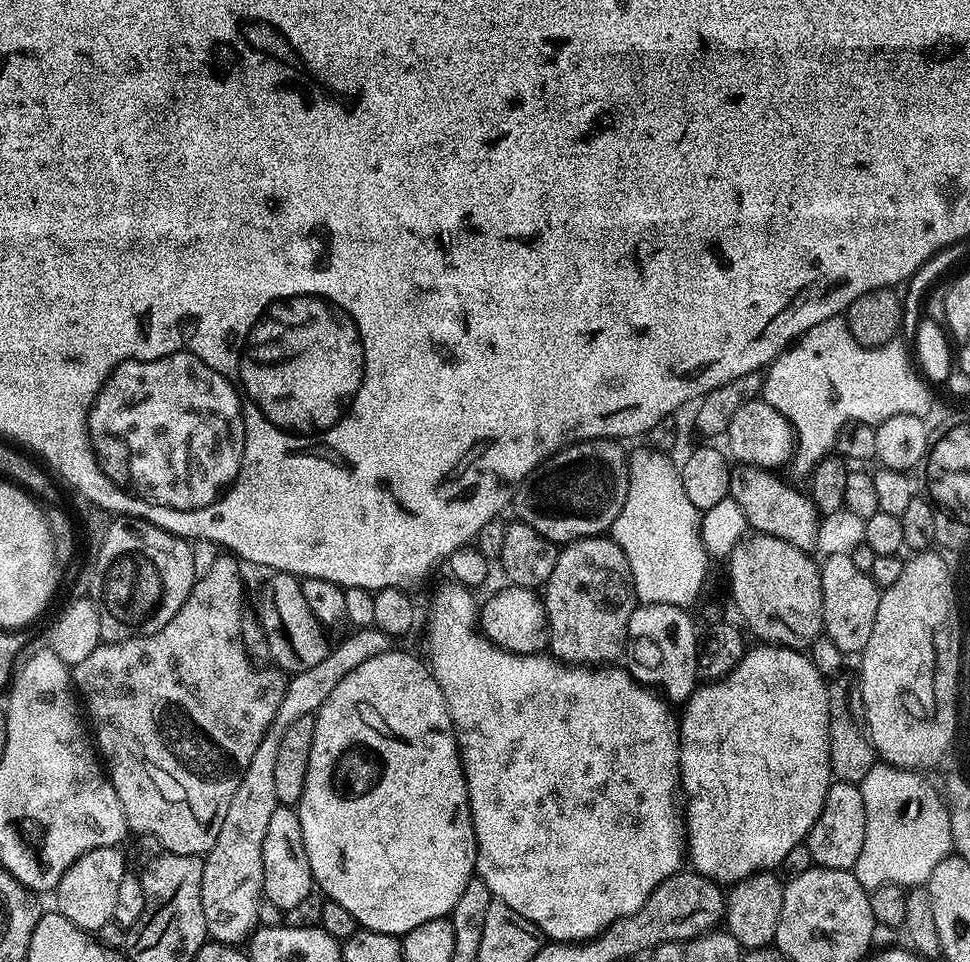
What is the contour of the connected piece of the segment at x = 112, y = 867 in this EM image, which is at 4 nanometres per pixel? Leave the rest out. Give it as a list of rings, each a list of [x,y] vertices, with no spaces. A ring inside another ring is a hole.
[[[119,847],[95,848],[82,858],[78,858],[62,874],[61,880],[54,889],[56,896],[55,911],[61,912],[74,926],[84,929],[89,934],[96,934],[100,927],[113,921],[114,906],[117,904],[118,886],[121,885],[126,869],[124,856]]]

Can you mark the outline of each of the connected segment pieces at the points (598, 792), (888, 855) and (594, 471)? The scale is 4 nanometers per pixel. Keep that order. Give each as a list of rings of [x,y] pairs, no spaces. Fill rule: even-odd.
[[[448,582],[448,585],[441,590],[436,596],[436,601],[432,604],[432,613],[428,616],[430,624],[428,630],[428,652],[432,655],[430,659],[430,667],[432,675],[436,677],[438,686],[442,690],[442,694],[446,698],[446,706],[450,710],[450,718],[452,726],[456,729],[456,746],[460,749],[460,761],[464,763],[464,777],[468,783],[468,801],[470,802],[470,810],[472,811],[472,821],[474,822],[474,834],[476,835],[476,871],[475,875],[482,882],[486,882],[486,886],[490,886],[493,897],[495,899],[506,902],[506,906],[510,906],[510,910],[518,910],[518,914],[522,914],[522,918],[530,918],[530,922],[534,922],[540,927],[545,937],[552,942],[579,942],[582,940],[591,940],[604,929],[610,927],[614,921],[620,916],[629,916],[634,914],[646,902],[646,898],[650,898],[650,894],[662,882],[666,882],[666,878],[670,878],[676,872],[681,871],[683,862],[686,860],[686,844],[682,839],[682,824],[676,821],[676,808],[672,805],[672,791],[677,791],[678,781],[680,779],[680,734],[675,724],[674,718],[672,722],[671,716],[668,714],[667,708],[664,706],[665,701],[653,689],[640,684],[634,677],[620,666],[602,666],[595,670],[590,666],[573,666],[565,664],[548,654],[537,654],[534,656],[523,656],[522,654],[514,654],[491,644],[478,631],[478,600],[475,600],[473,593],[469,589],[463,588],[462,585],[455,582]]]
[[[877,762],[859,783],[862,802],[866,802],[866,842],[862,842],[854,873],[867,890],[883,884],[899,884],[905,889],[927,885],[934,866],[953,855],[945,801],[920,776],[916,770]]]
[[[612,438],[581,440],[539,464],[516,487],[514,509],[519,523],[534,526],[557,546],[607,533],[628,497],[630,456],[620,444]]]

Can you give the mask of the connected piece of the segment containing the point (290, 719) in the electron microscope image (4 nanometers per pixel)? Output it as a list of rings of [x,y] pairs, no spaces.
[[[375,626],[357,628],[349,633],[337,648],[335,645],[328,651],[318,666],[295,673],[285,683],[282,702],[265,730],[262,742],[258,742],[258,750],[254,750],[254,758],[250,758],[250,766],[246,766],[242,774],[242,782],[238,782],[238,790],[234,790],[230,806],[226,806],[226,818],[222,822],[222,830],[218,830],[218,842],[214,842],[212,849],[203,857],[202,910],[206,914],[208,934],[213,941],[236,946],[257,927],[258,906],[264,894],[262,838],[266,838],[266,825],[278,806],[274,794],[274,762],[278,759],[282,734],[286,734],[298,718],[313,715],[322,702],[330,698],[334,686],[350,674],[350,670],[358,670],[362,662],[378,658],[378,654],[393,651],[393,637]]]

